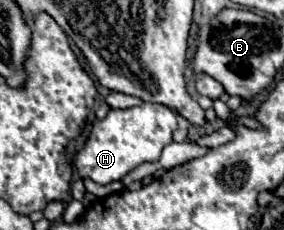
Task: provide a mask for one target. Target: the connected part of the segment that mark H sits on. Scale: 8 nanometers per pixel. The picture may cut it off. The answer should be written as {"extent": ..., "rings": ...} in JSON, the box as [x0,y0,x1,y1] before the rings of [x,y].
{"extent":[76,103,178,185],"rings":[[[142,103],[130,109],[110,109],[102,121],[92,123],[92,135],[88,135],[88,143],[76,155],[80,177],[90,177],[98,185],[108,185],[120,181],[140,163],[158,161],[164,145],[172,141],[172,133],[178,127],[176,119],[176,111],[154,103]]]}

